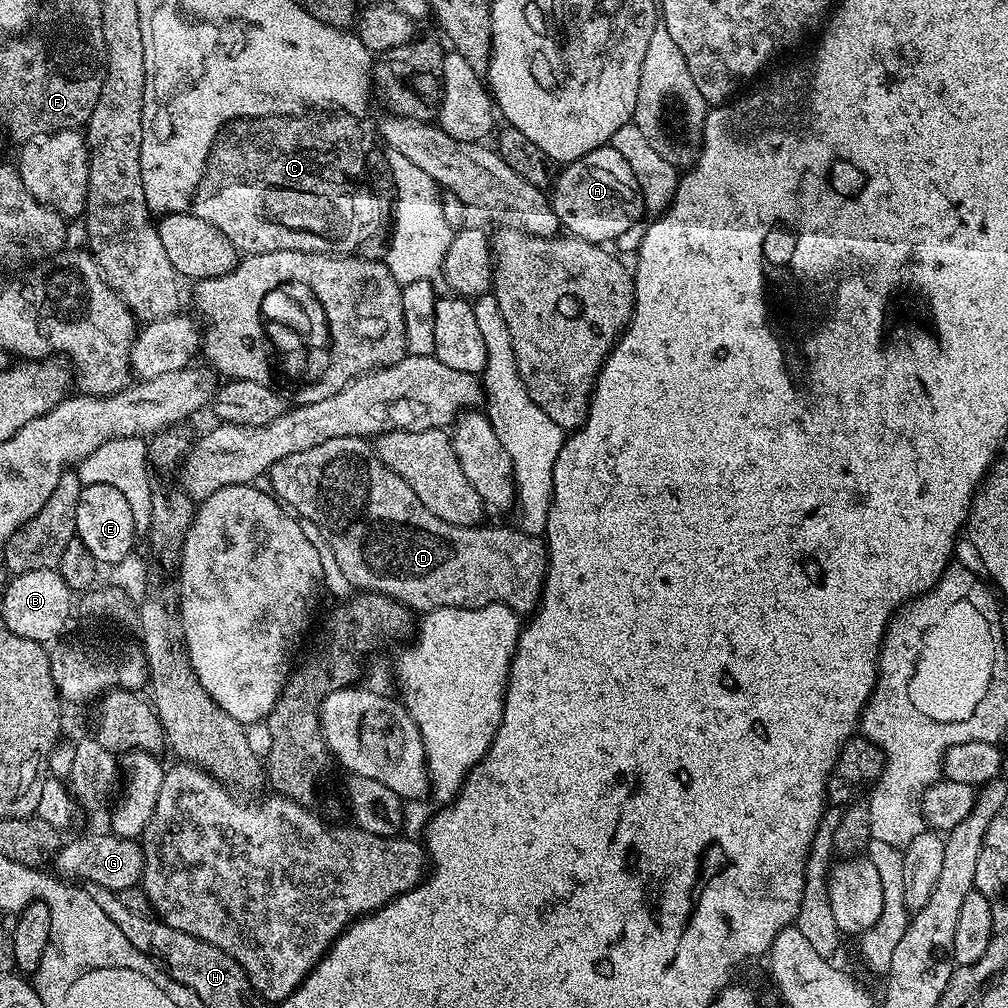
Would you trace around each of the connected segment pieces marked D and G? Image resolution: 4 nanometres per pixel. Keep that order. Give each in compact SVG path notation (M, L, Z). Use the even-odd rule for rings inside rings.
M365 437L330 438L330 442L322 442L310 450L290 454L279 460L270 469L271 476L273 488L271 491L300 520L314 522L314 526L318 526L318 530L322 530L322 541L326 545L327 551L334 554L334 562L338 562L338 570L342 570L342 574L346 574L348 583L353 589L376 592L379 596L389 596L390 599L398 601L409 610L415 610L417 613L420 611L420 614L427 614L439 608L488 608L492 604L504 604L510 611L517 614L535 613L540 602L540 594L544 591L544 579L548 573L547 543L539 536L530 536L527 532L521 532L516 526L512 526L512 528L484 528L485 526L463 528L454 526L450 522L442 522L442 518L430 514L430 510L426 510L426 506L422 506L422 502L418 502L418 494L414 494L414 490L410 490L410 486L406 486L406 482L402 482L402 478L398 478L398 474L394 474L394 470L387 468L376 457L373 445Z
M88 836L63 845L54 857L55 875L64 882L83 882L85 885L106 886L106 890L119 893L137 886L144 878L144 850L140 840L127 840L121 836Z

